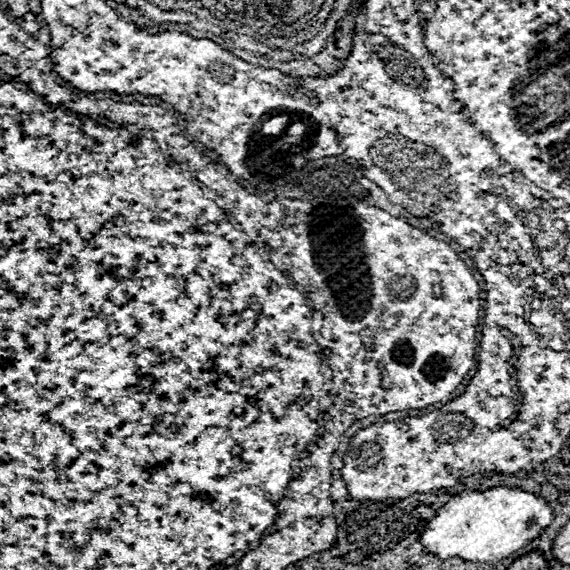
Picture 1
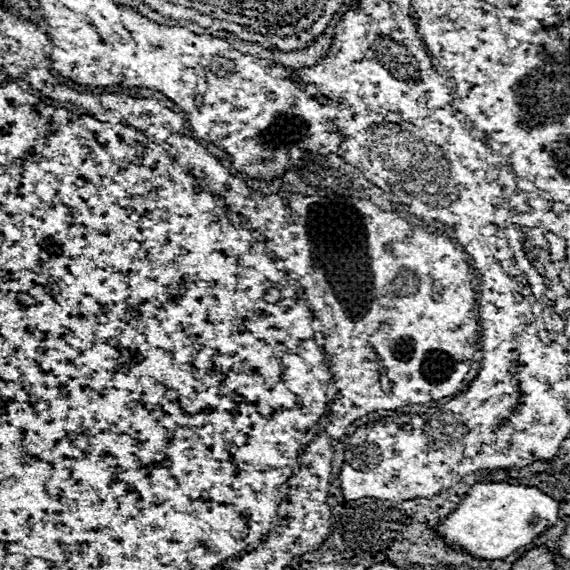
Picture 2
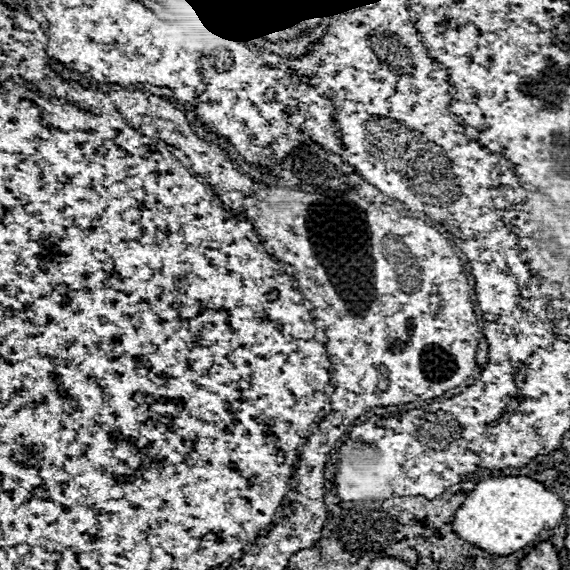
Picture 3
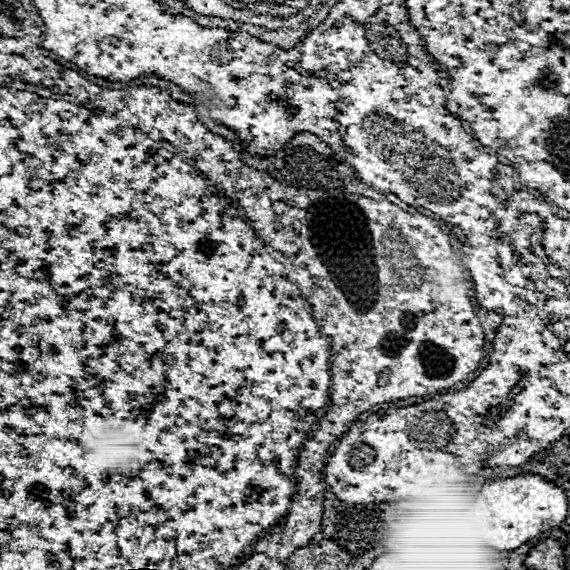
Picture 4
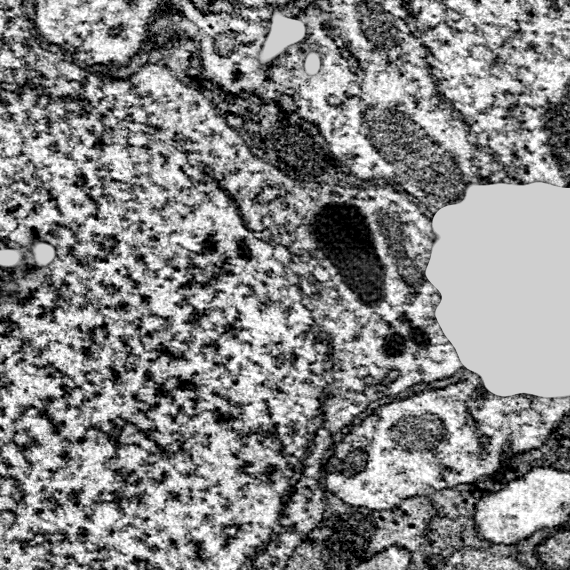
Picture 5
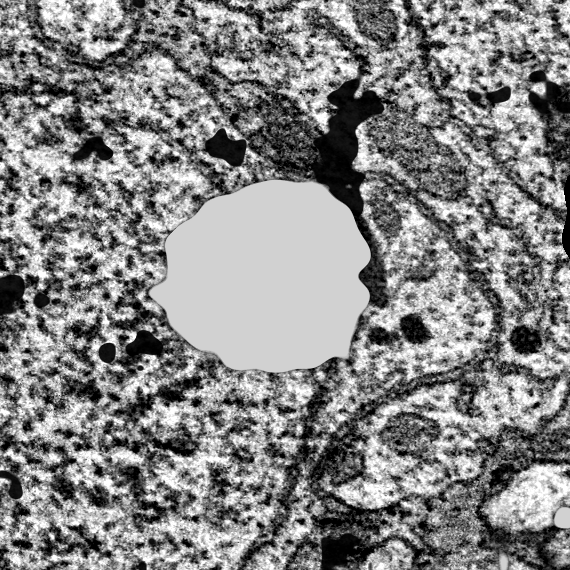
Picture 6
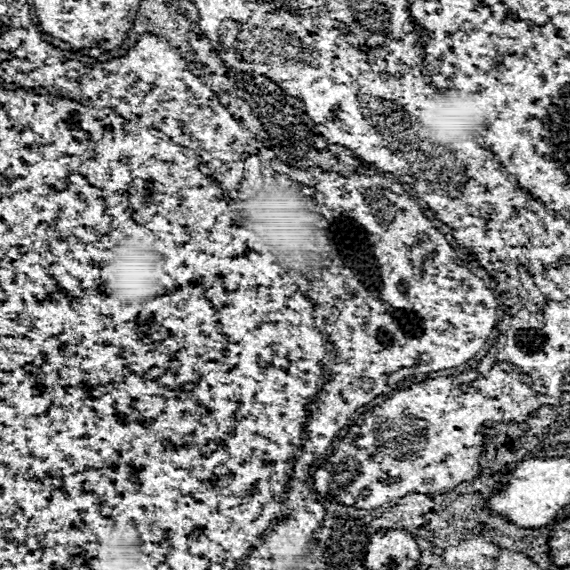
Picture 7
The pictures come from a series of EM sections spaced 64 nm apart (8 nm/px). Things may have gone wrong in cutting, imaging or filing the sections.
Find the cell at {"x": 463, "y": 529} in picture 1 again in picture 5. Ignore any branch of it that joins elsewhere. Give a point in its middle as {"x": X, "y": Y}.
{"x": 543, "y": 499}

